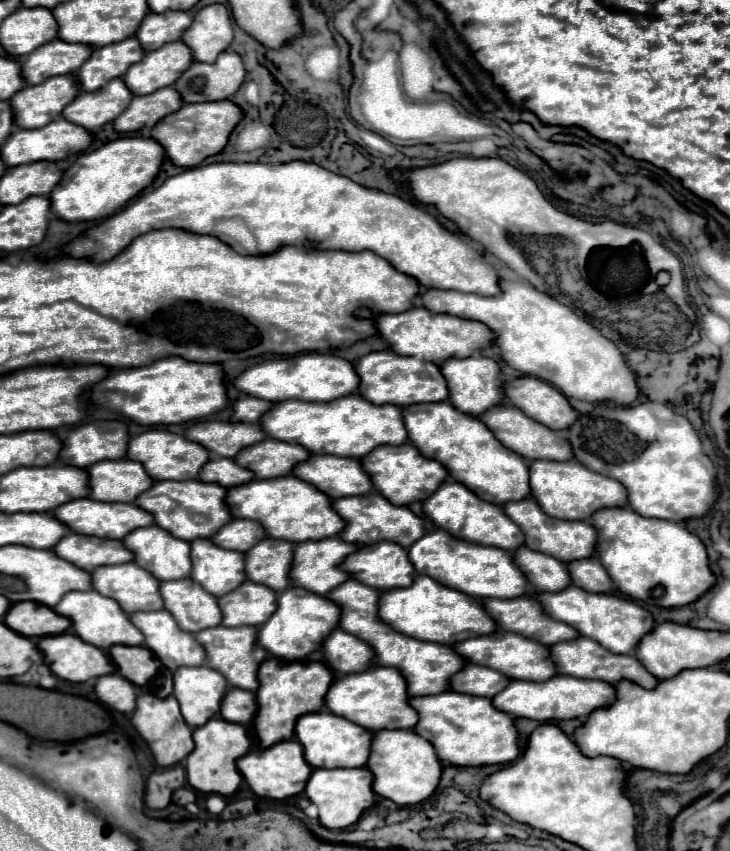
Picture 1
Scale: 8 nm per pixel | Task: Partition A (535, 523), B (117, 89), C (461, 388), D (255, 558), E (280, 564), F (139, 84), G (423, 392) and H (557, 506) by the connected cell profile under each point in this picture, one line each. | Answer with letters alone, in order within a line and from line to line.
A
B
C
D E
F
G
H

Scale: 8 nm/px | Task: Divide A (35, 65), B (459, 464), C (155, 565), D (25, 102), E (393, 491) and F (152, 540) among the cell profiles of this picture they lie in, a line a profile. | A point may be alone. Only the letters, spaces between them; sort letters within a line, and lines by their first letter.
A
B
C F
D
E

